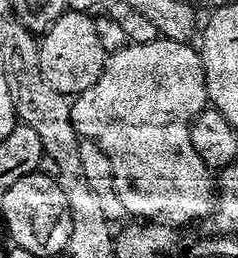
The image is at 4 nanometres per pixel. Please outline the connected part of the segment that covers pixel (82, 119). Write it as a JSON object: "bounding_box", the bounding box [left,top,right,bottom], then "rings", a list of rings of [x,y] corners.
{"bounding_box":[70,37,216,228],"rings":[[[161,37],[148,41],[147,43],[127,42],[126,46],[118,51],[111,51],[107,54],[106,64],[92,89],[84,89],[82,95],[77,96],[70,104],[70,120],[77,129],[82,139],[90,139],[100,149],[104,149],[104,157],[108,157],[108,165],[112,165],[112,177],[114,178],[114,188],[120,197],[120,205],[124,205],[127,216],[138,221],[153,221],[155,223],[169,223],[172,227],[181,228],[181,223],[194,223],[197,219],[202,219],[211,214],[216,207],[216,179],[211,168],[206,166],[204,161],[200,161],[200,153],[192,149],[192,137],[190,136],[190,122],[203,111],[208,105],[206,98],[206,78],[204,77],[204,65],[202,56],[197,46],[190,43],[181,43],[171,39]]]}

